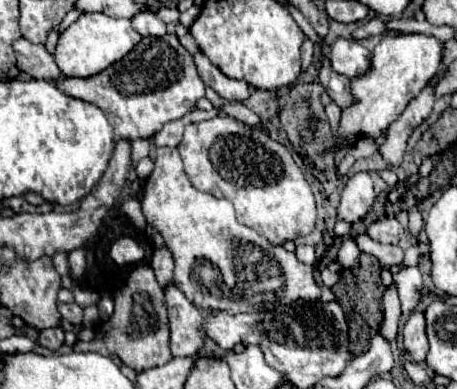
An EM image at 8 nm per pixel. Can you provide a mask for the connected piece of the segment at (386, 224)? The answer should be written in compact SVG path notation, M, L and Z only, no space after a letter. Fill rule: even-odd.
M381 217L379 221L375 221L367 227L367 235L379 243L397 245L403 233L405 233L405 229L401 227L401 223L395 217Z

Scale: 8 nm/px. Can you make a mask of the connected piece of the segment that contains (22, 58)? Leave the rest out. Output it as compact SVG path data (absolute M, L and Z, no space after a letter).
M23 37L13 43L15 57L17 57L17 67L27 73L33 79L43 79L53 83L55 87L63 83L63 73L57 69L55 59L47 53L45 45L29 45Z

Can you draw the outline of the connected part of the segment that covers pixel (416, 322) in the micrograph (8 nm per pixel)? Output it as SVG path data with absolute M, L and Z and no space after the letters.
M413 311L409 321L405 323L403 329L403 337L405 337L405 349L409 351L411 359L421 363L425 361L427 349L429 349L429 341L427 341L427 333L425 333L425 313L423 311Z

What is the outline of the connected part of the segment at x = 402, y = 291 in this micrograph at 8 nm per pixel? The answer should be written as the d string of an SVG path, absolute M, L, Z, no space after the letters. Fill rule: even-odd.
M391 267L391 271L393 271L393 281L397 283L397 291L399 291L401 311L407 315L421 301L419 293L417 293L423 287L419 267L405 267L405 269L403 267Z

